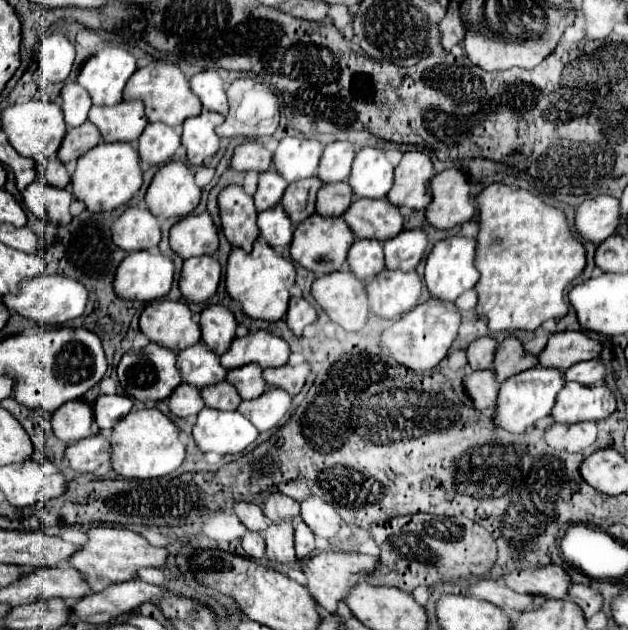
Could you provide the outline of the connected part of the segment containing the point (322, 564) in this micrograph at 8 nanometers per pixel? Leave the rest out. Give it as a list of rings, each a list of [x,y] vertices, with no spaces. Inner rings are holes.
[[[320,553],[314,555],[310,559],[304,559],[302,563],[302,571],[308,577],[308,591],[312,593],[312,597],[316,599],[316,603],[320,607],[324,607],[330,613],[336,613],[338,603],[346,599],[346,593],[358,585],[358,579],[362,579],[364,575],[372,573],[378,565],[378,557],[370,557],[370,555],[358,555],[358,553]]]

